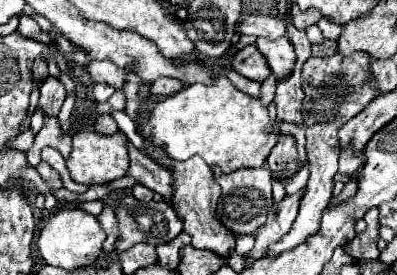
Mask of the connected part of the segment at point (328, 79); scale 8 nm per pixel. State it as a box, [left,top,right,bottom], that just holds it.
[266,53,378,257]

